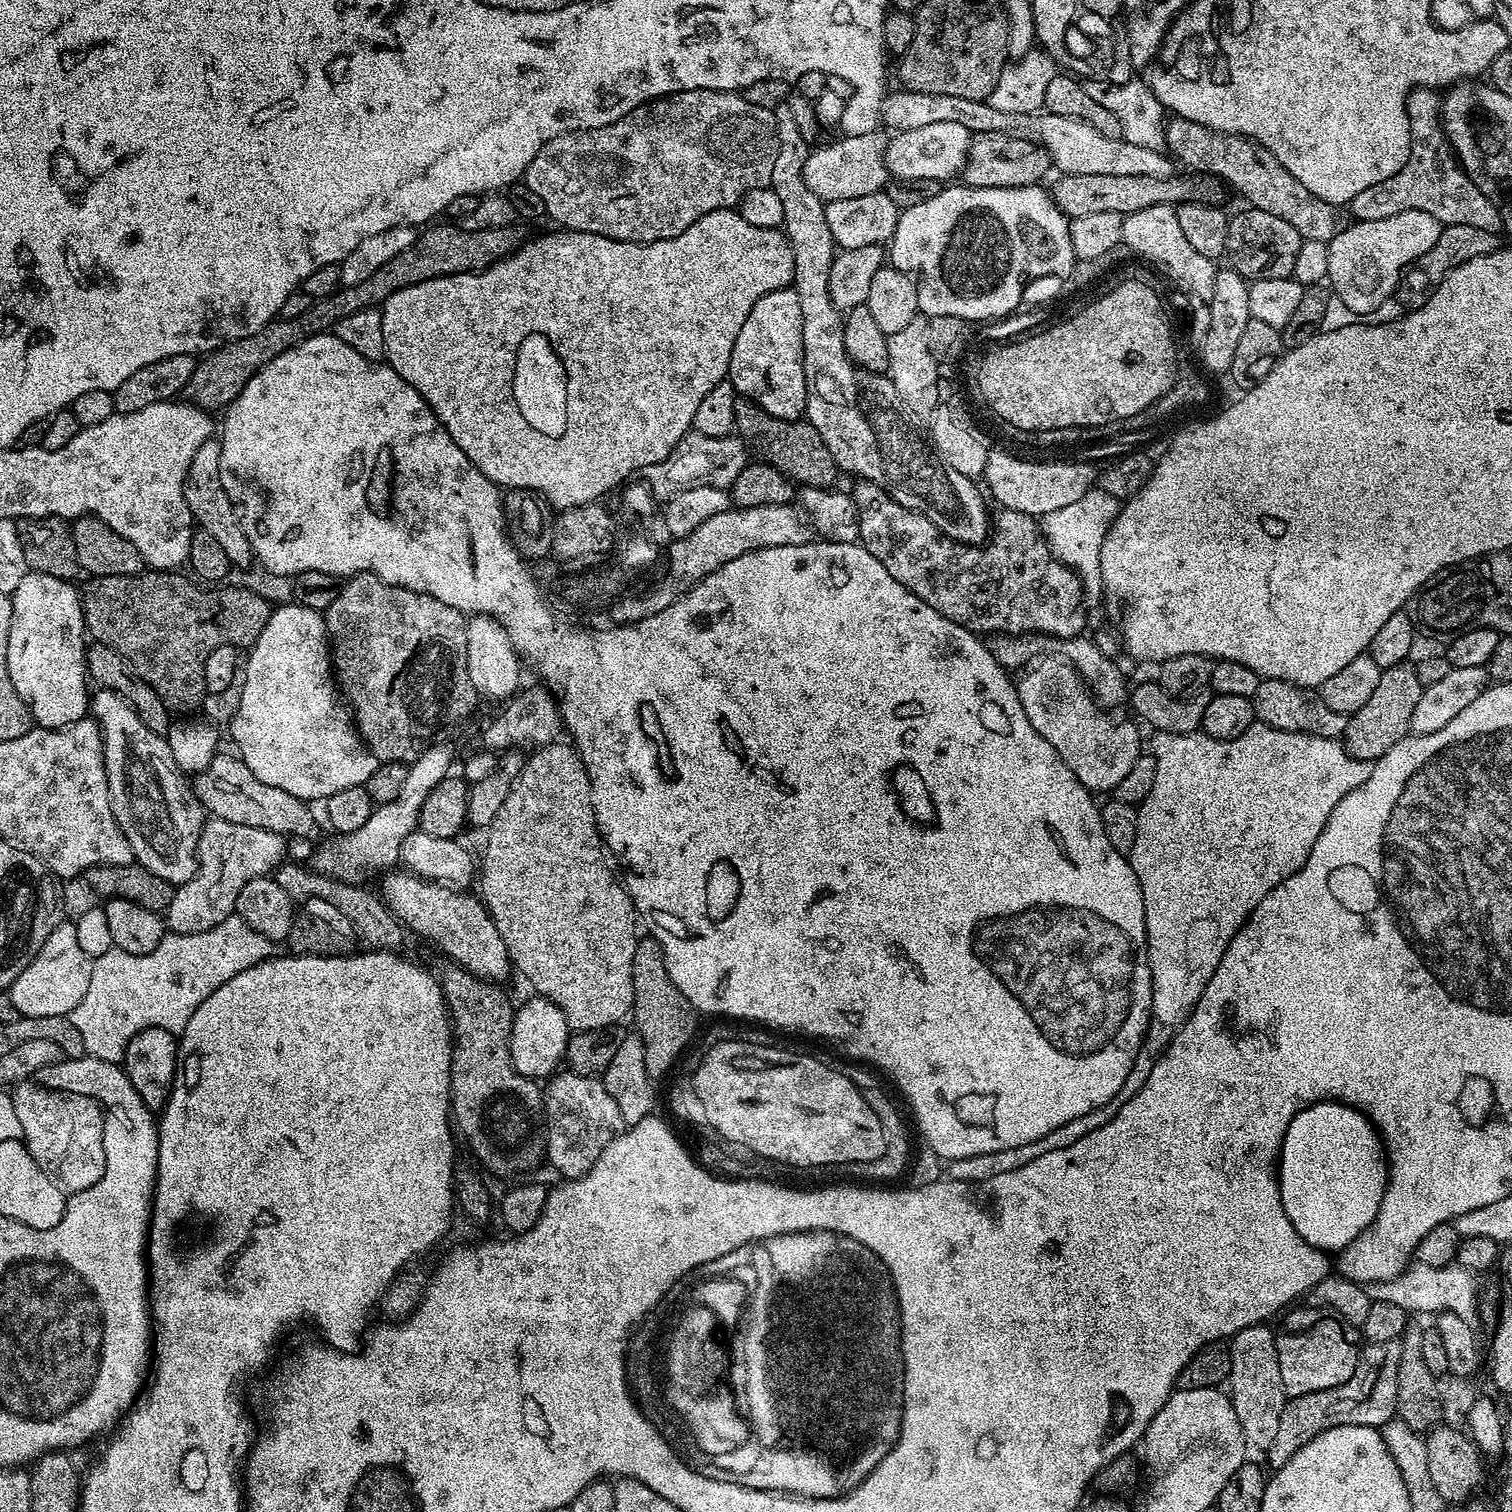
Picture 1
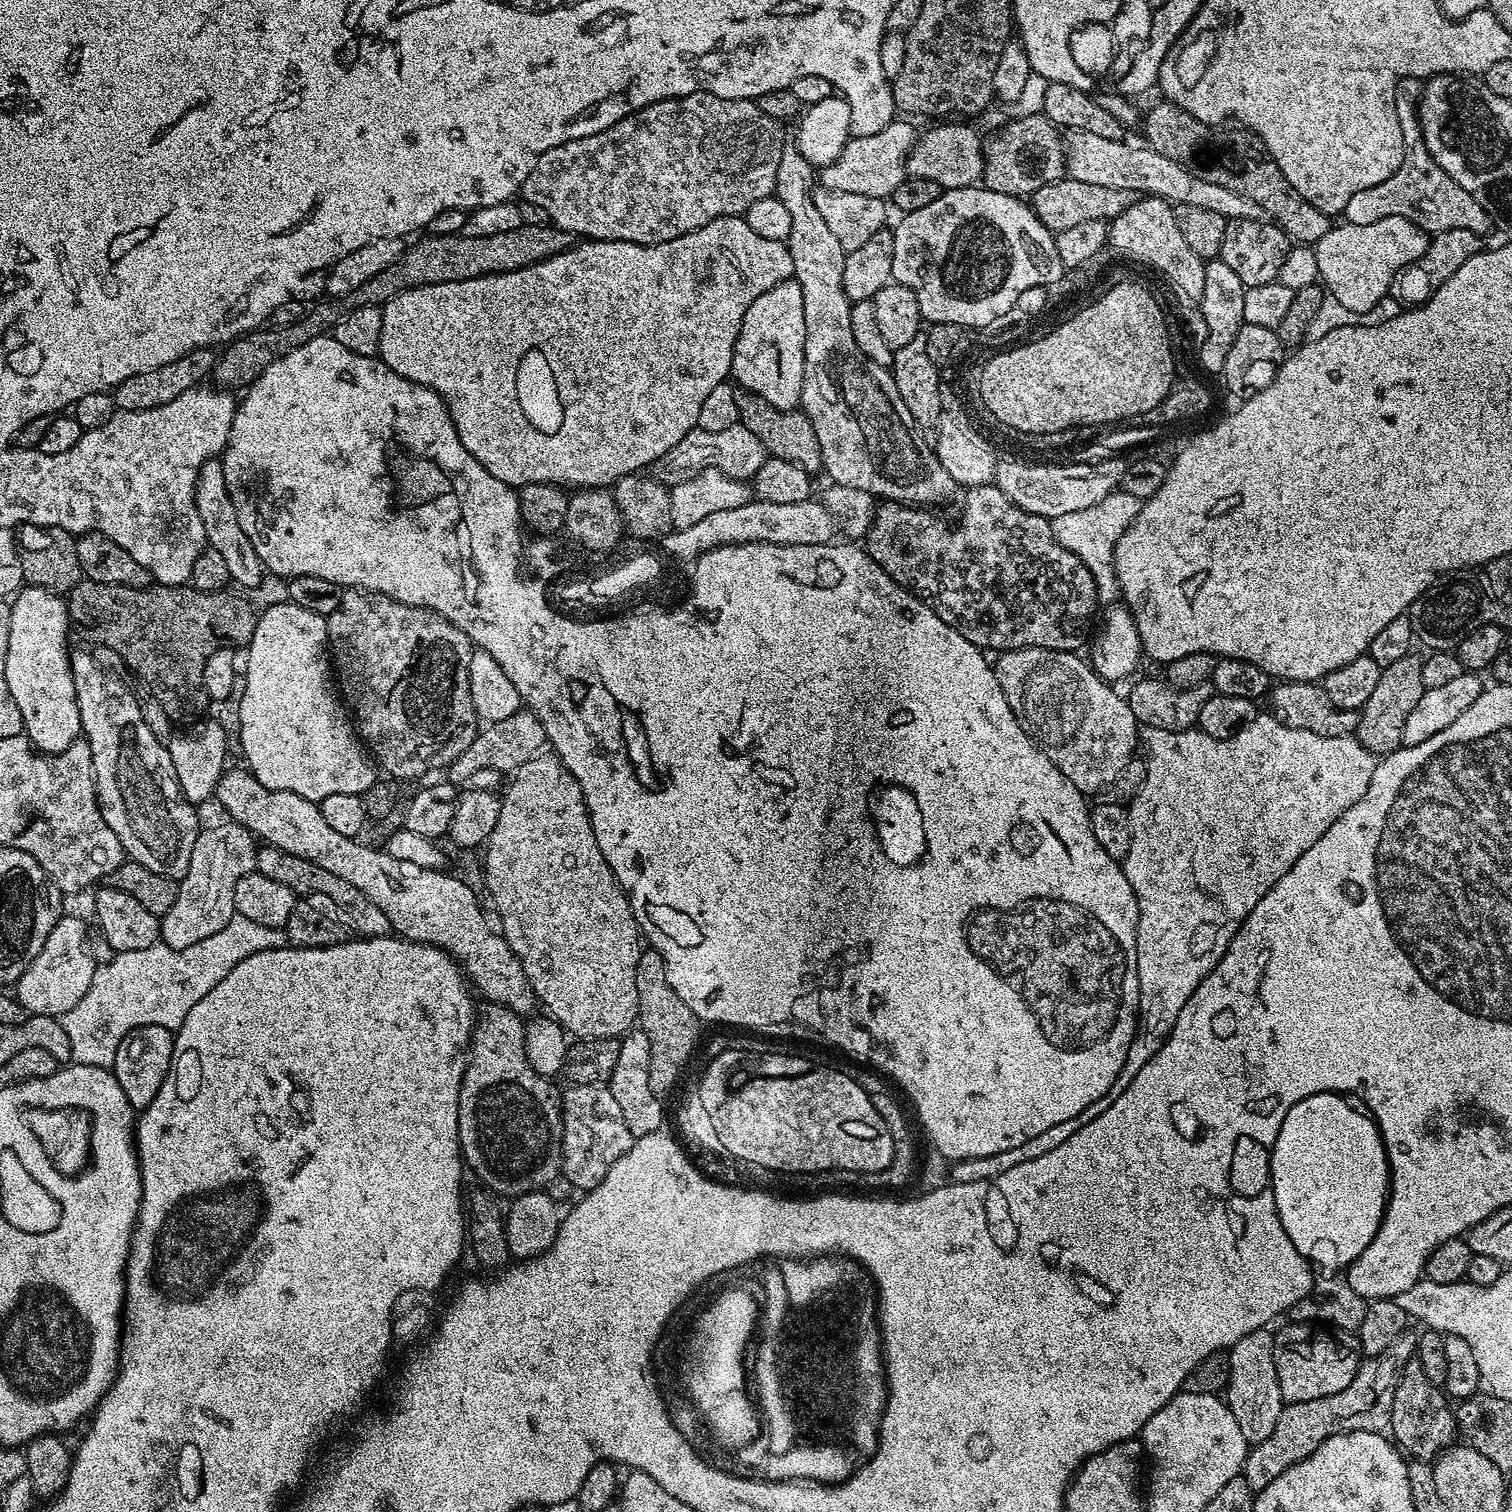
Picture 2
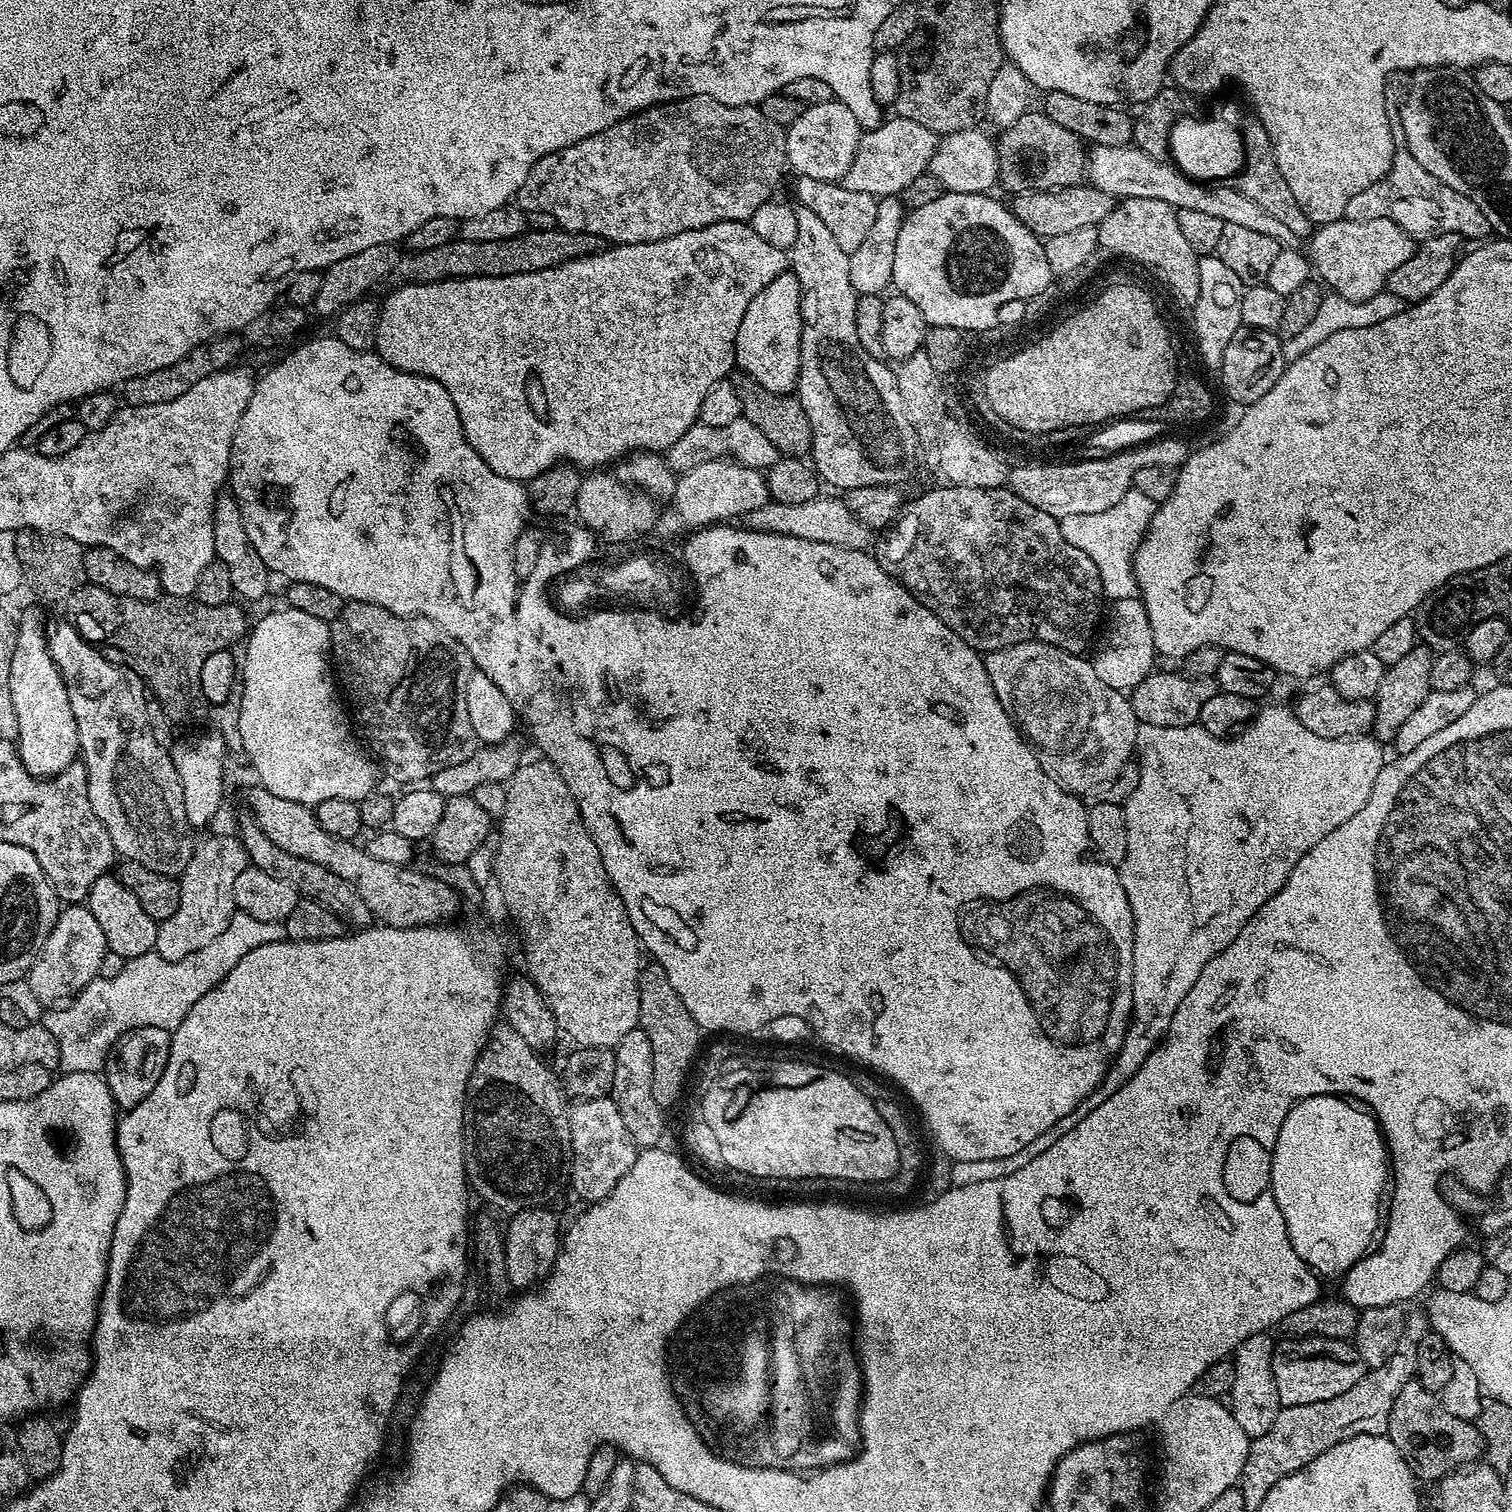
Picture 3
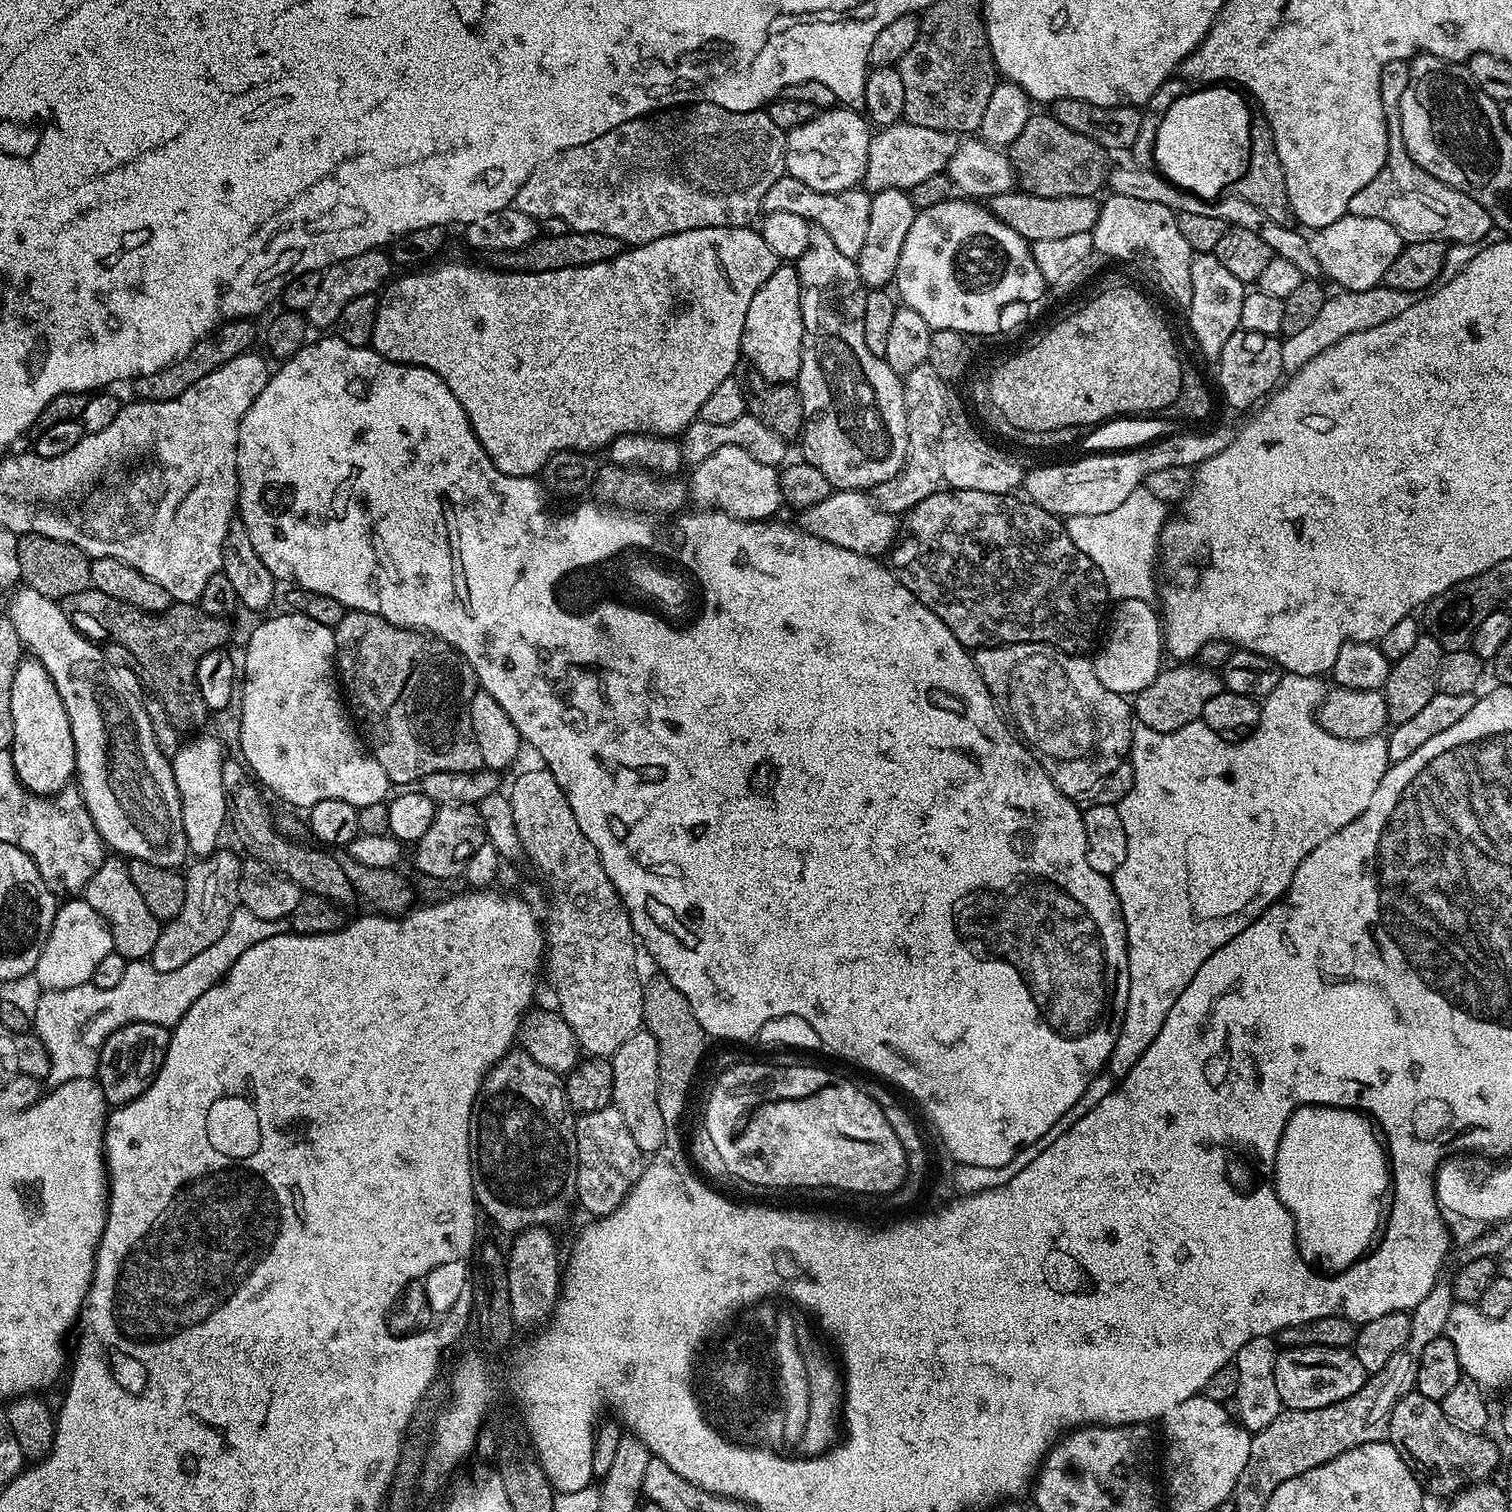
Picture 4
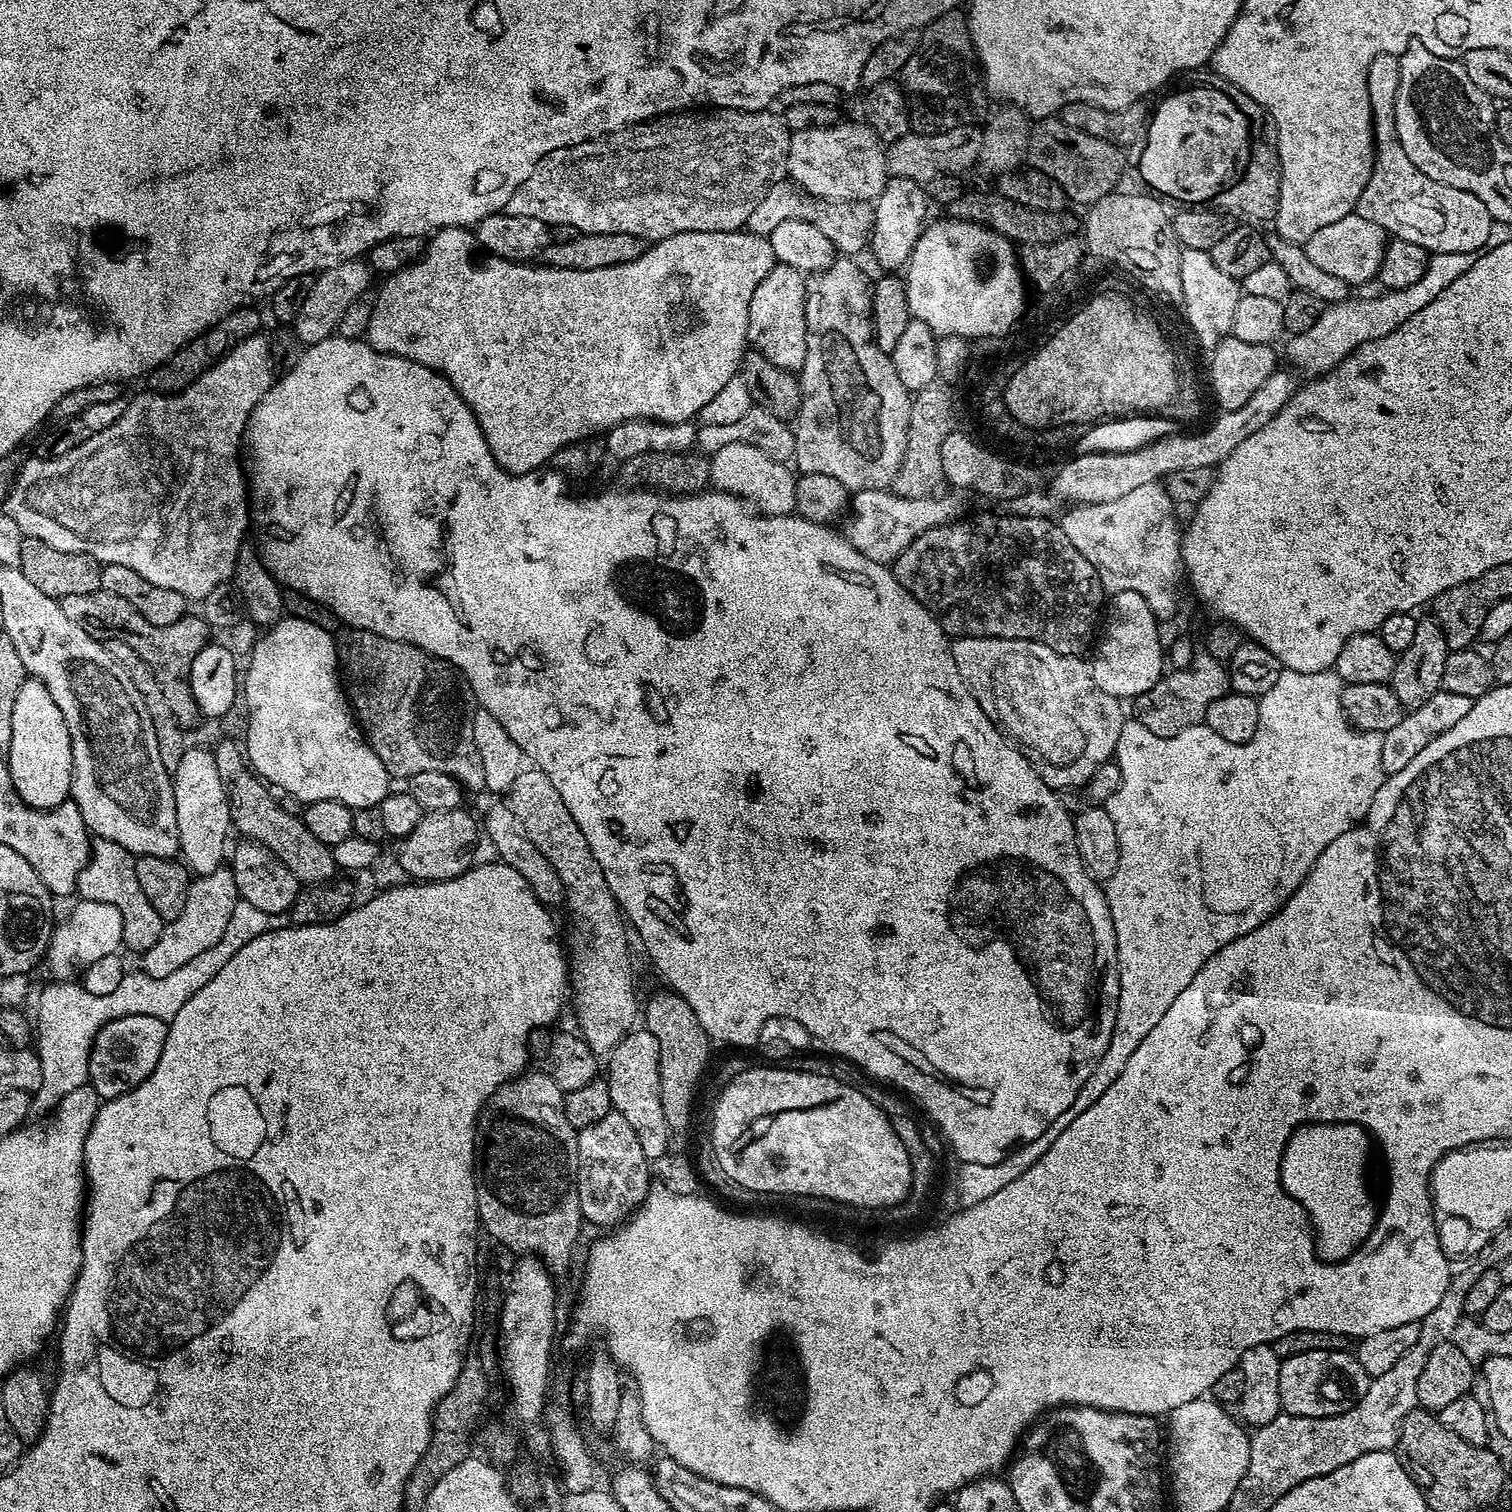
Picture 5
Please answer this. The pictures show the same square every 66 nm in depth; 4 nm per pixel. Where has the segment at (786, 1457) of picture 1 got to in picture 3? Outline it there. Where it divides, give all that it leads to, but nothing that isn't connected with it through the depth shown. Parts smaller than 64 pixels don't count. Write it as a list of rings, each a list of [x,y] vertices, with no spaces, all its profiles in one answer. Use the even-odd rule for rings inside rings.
[[[788,1288],[784,1308],[788,1308],[788,1320],[796,1328],[796,1348],[802,1353],[800,1364],[804,1364],[804,1380],[808,1380],[808,1392],[812,1392],[812,1424],[808,1424],[808,1436],[804,1436],[808,1444],[800,1448],[800,1464],[828,1464],[828,1460],[848,1456],[852,1444],[856,1444],[856,1392],[860,1392],[860,1380],[856,1380],[856,1364],[852,1364],[852,1352],[848,1352],[848,1320],[840,1316],[840,1300],[832,1292]]]

